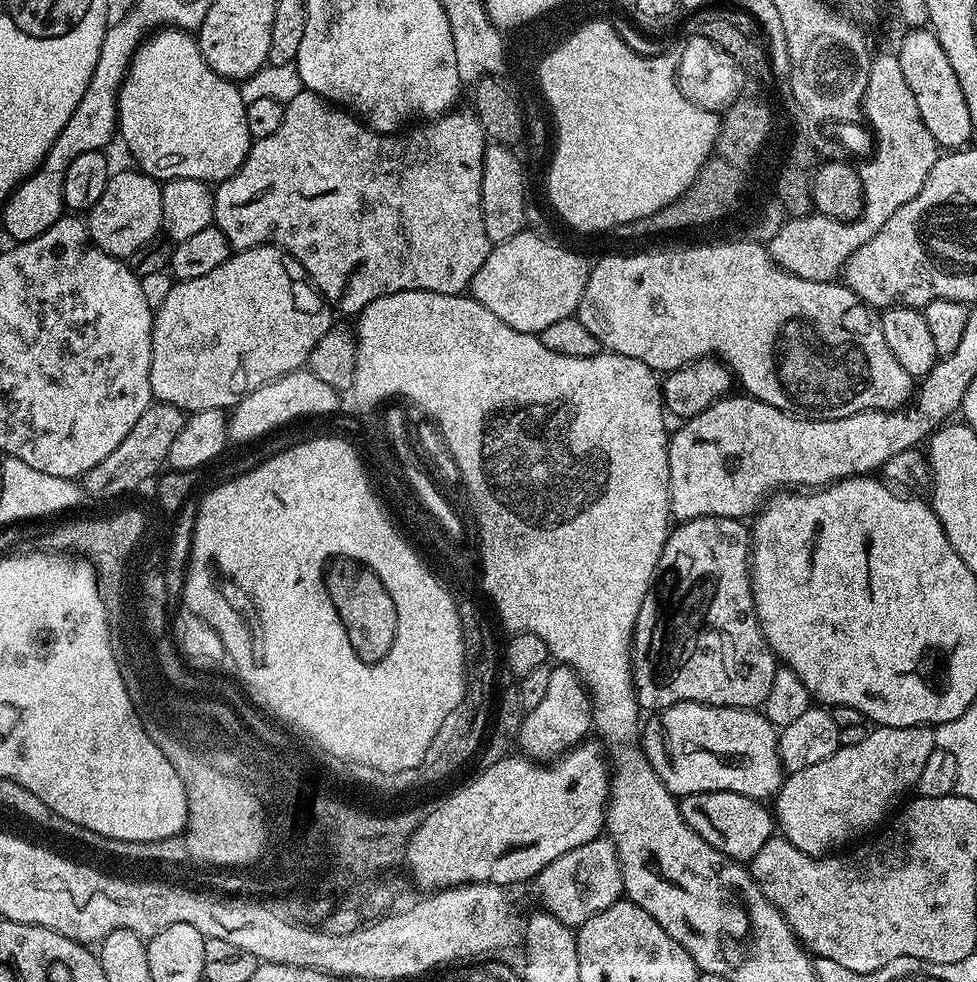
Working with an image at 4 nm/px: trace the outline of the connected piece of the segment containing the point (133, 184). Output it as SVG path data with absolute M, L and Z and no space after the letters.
M145 172L111 173L102 198L86 214L88 236L92 243L106 254L127 258L134 254L146 242L157 239L162 232L162 184Z

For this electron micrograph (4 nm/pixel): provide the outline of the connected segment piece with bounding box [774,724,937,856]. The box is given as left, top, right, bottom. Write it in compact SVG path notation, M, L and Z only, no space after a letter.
M923 724L901 728L873 727L868 736L862 738L862 742L845 748L839 747L834 754L830 754L830 758L822 758L822 762L814 762L814 766L806 766L806 770L787 773L774 797L775 823L791 844L811 856L826 856L833 850L843 849L859 841L863 832L876 827L879 829L889 819L893 809L909 795L907 792L911 793L915 789L918 774L922 774L922 766L926 766L926 758L930 758L935 748L935 731Z

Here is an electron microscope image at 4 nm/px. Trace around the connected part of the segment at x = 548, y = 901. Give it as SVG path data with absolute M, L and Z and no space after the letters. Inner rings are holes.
M601 838L578 846L562 858L554 858L535 877L534 884L540 887L543 911L569 926L579 926L586 918L594 918L606 906L614 906L624 896L624 878L620 869L620 859L611 839Z

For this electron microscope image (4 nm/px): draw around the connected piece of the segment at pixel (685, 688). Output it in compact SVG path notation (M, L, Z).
M706 516L677 523L668 533L657 573L672 572L672 589L664 596L648 657L634 668L636 700L641 709L659 710L682 702L712 704L715 708L759 709L778 667L776 653L764 641L752 597L750 532L743 519Z

